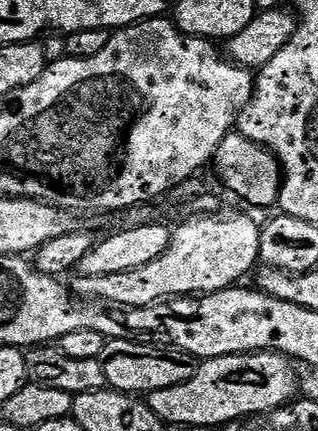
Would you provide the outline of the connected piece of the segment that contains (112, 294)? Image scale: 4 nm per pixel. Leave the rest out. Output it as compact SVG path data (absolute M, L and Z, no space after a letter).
M241 212L235 213L234 216L223 215L194 215L192 218L188 218L189 220L183 221L178 228L172 229L167 250L163 250L163 254L159 254L159 258L155 258L155 262L147 262L147 266L139 266L139 270L123 270L123 274L107 274L106 276L78 275L77 281L71 284L72 295L85 302L110 300L113 304L137 305L146 308L152 304L168 302L182 296L196 298L240 285L244 281L241 279L249 271L252 273L258 267L261 258L259 254L261 224L253 221L249 216L244 216Z

